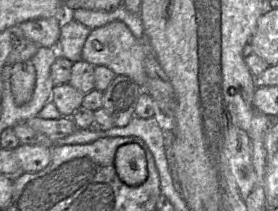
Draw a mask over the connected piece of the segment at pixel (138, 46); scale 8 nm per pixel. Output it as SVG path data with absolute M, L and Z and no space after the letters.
M112 21L90 31L83 45L82 60L93 66L106 66L116 75L128 76L143 88L146 83L144 59L147 54L148 44L145 40L137 39L125 23Z

